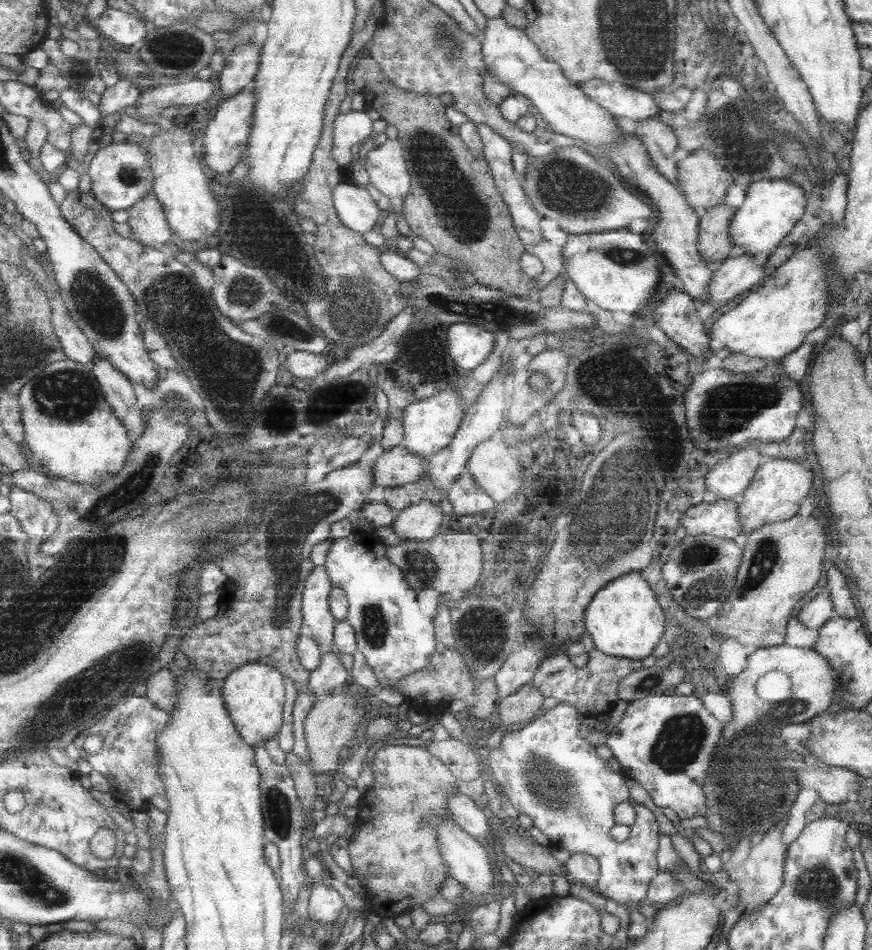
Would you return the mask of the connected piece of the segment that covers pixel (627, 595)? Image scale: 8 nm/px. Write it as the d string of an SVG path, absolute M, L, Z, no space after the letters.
M640 572L615 578L594 596L584 615L585 627L594 642L594 649L632 660L650 656L665 632L665 614L656 594Z

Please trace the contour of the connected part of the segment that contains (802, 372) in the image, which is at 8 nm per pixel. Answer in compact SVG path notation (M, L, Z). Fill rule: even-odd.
M807 338L794 352L781 360L768 362L768 365L761 371L736 374L720 367L692 375L691 383L683 394L686 426L688 426L688 432L690 432L692 444L700 450L720 450L720 448L726 448L726 446L742 448L751 444L786 440L794 432L796 418L804 408L798 380L802 380L809 373L808 366L810 364L808 362L814 356L815 346L814 342Z

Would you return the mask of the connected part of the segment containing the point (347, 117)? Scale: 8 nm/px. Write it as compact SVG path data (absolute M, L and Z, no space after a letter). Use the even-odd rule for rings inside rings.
M368 109L341 114L336 121L335 143L333 148L336 160L345 168L354 162L352 148L366 138L370 138L374 132L374 120Z

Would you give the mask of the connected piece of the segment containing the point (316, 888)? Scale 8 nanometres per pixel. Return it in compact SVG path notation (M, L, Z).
M328 881L310 885L310 893L309 912L313 922L330 924L342 916L344 908L346 908L344 896L336 888L332 888Z

